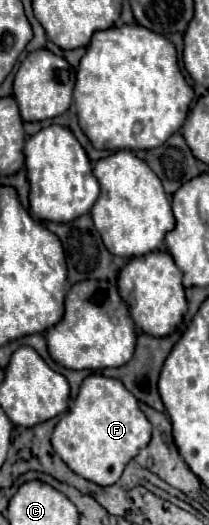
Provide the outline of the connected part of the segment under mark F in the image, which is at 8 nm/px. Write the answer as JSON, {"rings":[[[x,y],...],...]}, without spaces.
{"rings":[[[100,374],[88,376],[74,400],[74,408],[60,418],[52,434],[56,454],[72,472],[98,486],[112,486],[122,476],[126,464],[150,442],[152,424],[124,384]]]}

